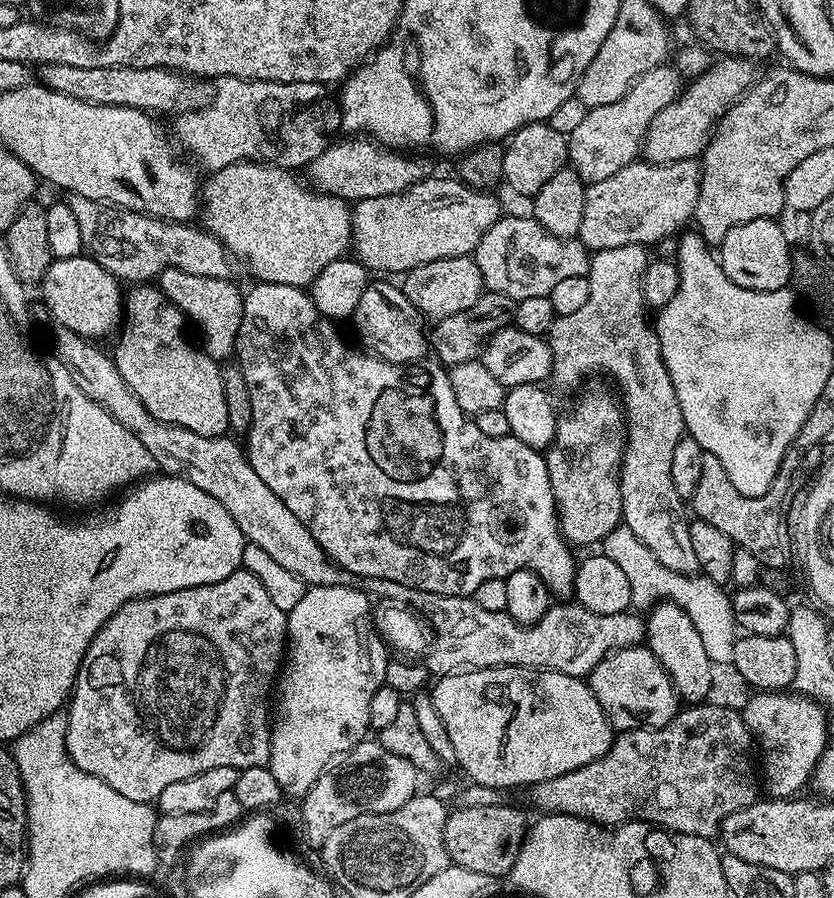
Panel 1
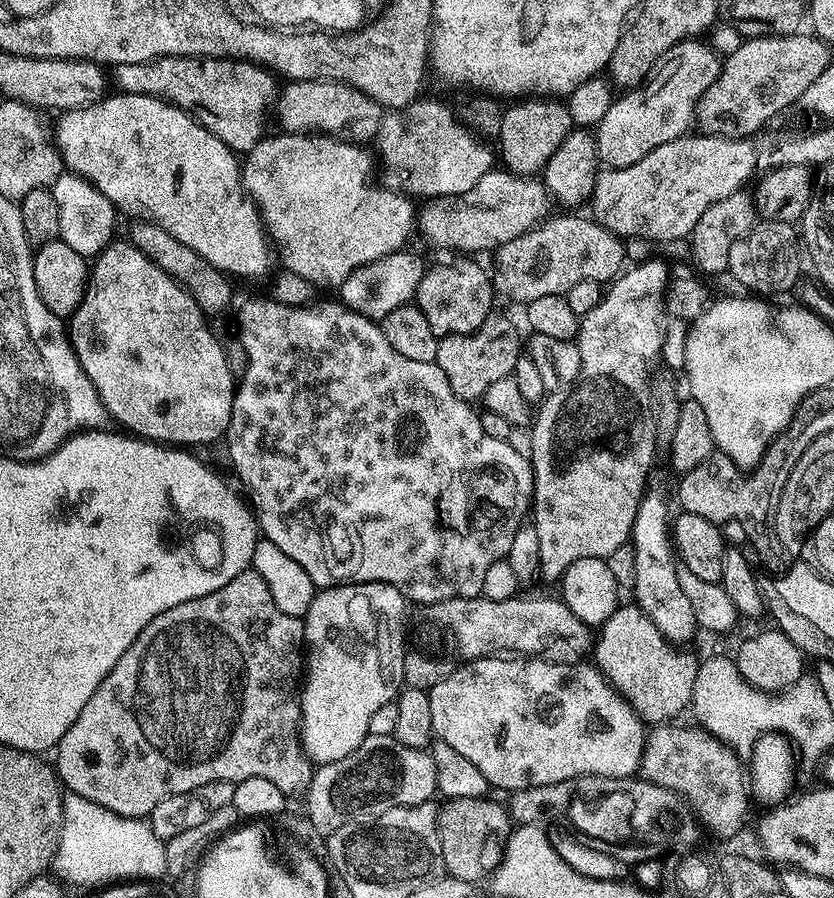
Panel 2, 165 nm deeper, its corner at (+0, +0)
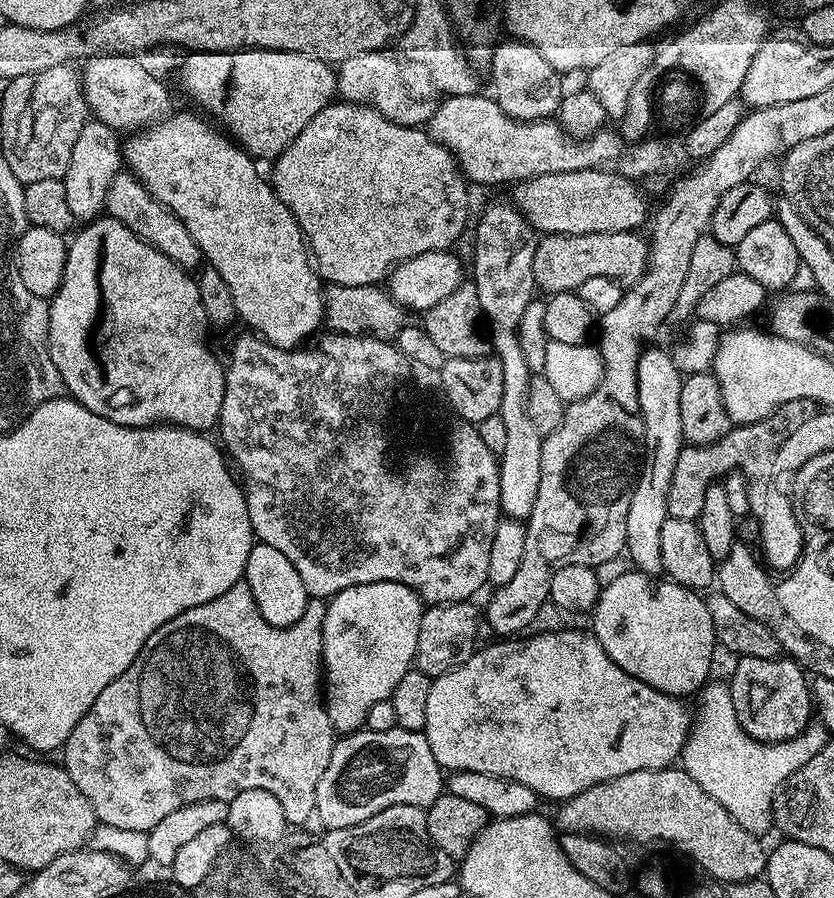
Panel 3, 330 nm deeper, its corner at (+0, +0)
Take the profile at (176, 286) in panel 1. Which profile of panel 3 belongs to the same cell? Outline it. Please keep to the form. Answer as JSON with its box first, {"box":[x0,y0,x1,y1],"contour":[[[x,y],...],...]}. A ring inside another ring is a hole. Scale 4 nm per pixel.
{"box":[104,170,202,270],"contour":[[[122,170],[112,179],[110,190],[106,190],[104,212],[111,219],[122,222],[138,239],[146,241],[150,246],[154,246],[154,250],[166,254],[166,258],[170,258],[170,262],[174,262],[179,268],[196,270],[201,267],[202,253],[200,247],[198,242],[194,242],[194,238],[190,238],[190,230],[186,230],[186,226],[182,226],[182,218],[178,218],[165,204],[158,202],[154,198],[154,194],[150,194],[150,190],[146,190],[146,186],[132,171]]]}

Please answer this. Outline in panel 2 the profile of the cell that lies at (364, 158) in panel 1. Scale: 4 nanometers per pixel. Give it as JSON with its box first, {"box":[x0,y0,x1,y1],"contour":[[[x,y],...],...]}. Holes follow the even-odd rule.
{"box":[378,98,493,198],"contour":[[[421,98],[410,102],[404,108],[394,108],[385,111],[378,137],[380,156],[386,167],[392,171],[399,187],[409,197],[424,196],[423,198],[439,198],[441,196],[457,196],[466,194],[488,172],[493,171],[492,152],[487,148],[483,139],[477,138],[472,129],[460,123],[455,111],[436,100]]]}

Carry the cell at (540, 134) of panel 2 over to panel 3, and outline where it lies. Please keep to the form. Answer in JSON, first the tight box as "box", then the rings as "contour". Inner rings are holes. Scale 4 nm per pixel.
{"box":[490,38,566,120],"contour":[[[508,38],[497,43],[490,52],[490,73],[492,72],[493,102],[510,118],[515,120],[546,120],[555,117],[566,91],[561,73],[557,72],[534,46],[522,40]]]}

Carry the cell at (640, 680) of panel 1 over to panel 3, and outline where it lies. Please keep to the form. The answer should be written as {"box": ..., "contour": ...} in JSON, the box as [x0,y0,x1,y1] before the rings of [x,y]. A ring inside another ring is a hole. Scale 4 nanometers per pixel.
{"box":[590,570,718,698],"contour":[[[629,570],[626,574],[622,574],[622,578],[617,578],[605,588],[601,588],[595,609],[590,616],[590,619],[592,619],[590,631],[592,635],[598,638],[598,642],[602,642],[602,650],[606,650],[606,654],[610,654],[610,658],[614,658],[614,662],[618,662],[618,666],[622,666],[622,670],[626,670],[626,674],[634,674],[634,678],[646,682],[646,686],[654,686],[654,690],[658,690],[667,696],[688,698],[691,692],[699,693],[704,685],[709,683],[711,677],[708,675],[712,672],[712,655],[718,652],[716,635],[714,634],[714,618],[710,618],[708,601],[699,591],[683,588],[682,585],[676,584],[673,580],[667,578],[656,579],[660,578],[653,578],[649,573],[639,570]]]}

